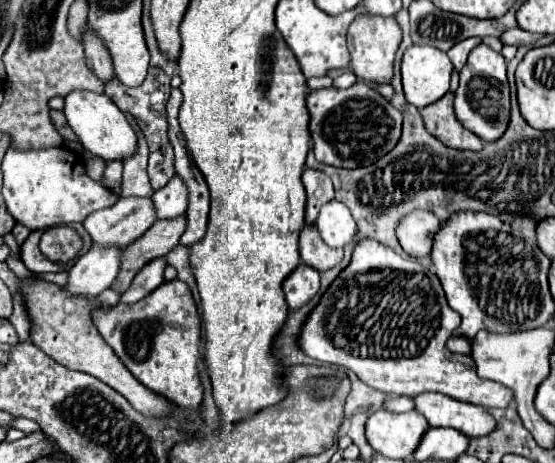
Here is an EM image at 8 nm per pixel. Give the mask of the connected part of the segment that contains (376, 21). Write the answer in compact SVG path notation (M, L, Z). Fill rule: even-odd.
M358 16L348 28L348 52L350 52L350 72L360 80L370 82L374 86L392 82L392 62L394 54L400 46L402 30L396 20L384 20L380 16Z

